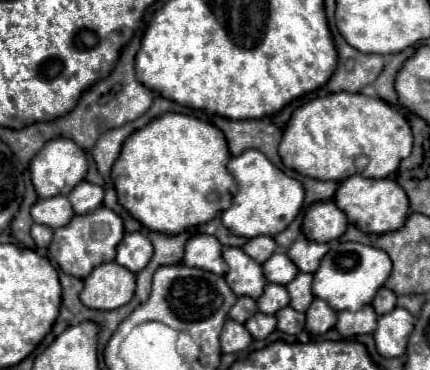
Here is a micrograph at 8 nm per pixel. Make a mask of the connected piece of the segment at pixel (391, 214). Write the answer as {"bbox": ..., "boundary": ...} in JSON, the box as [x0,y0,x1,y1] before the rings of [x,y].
{"bbox":[335,174,409,234],"boundary":[[[357,174],[349,176],[339,184],[335,192],[335,204],[345,212],[349,224],[353,224],[365,234],[385,234],[399,230],[409,216],[409,198],[393,178],[373,180]]]}

